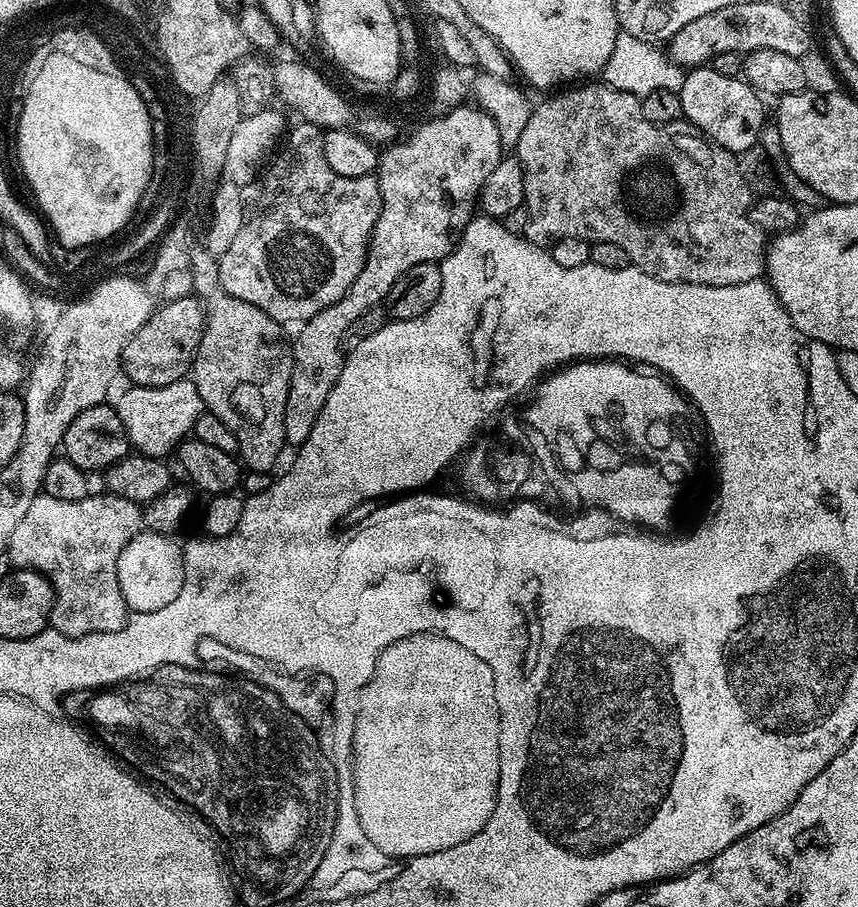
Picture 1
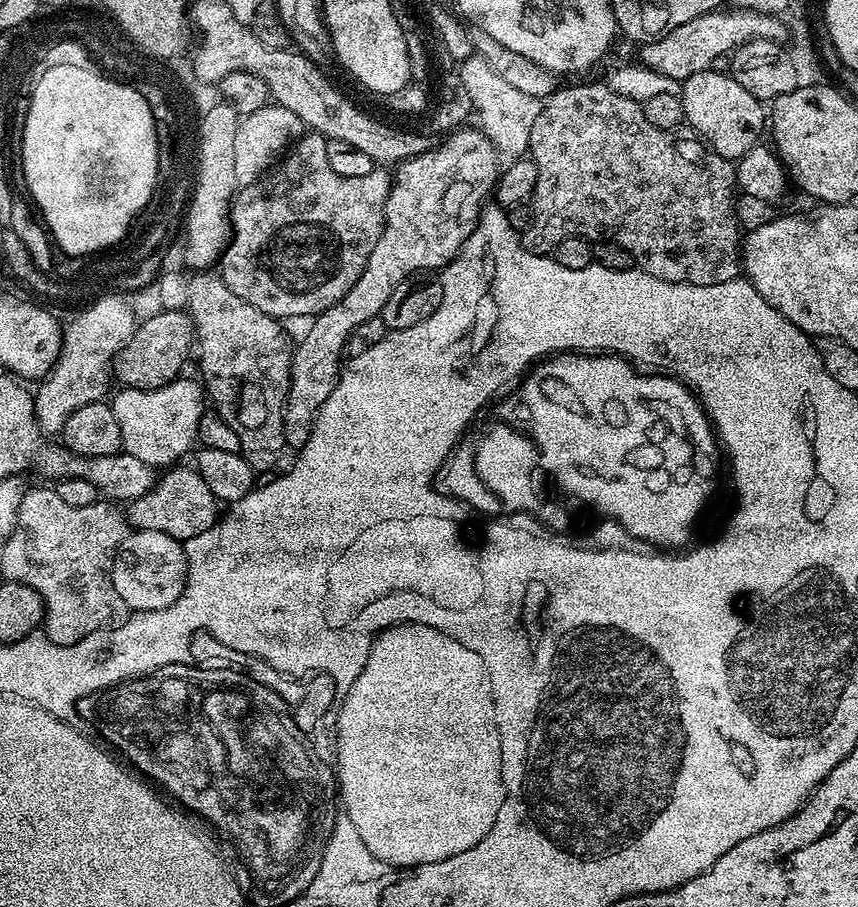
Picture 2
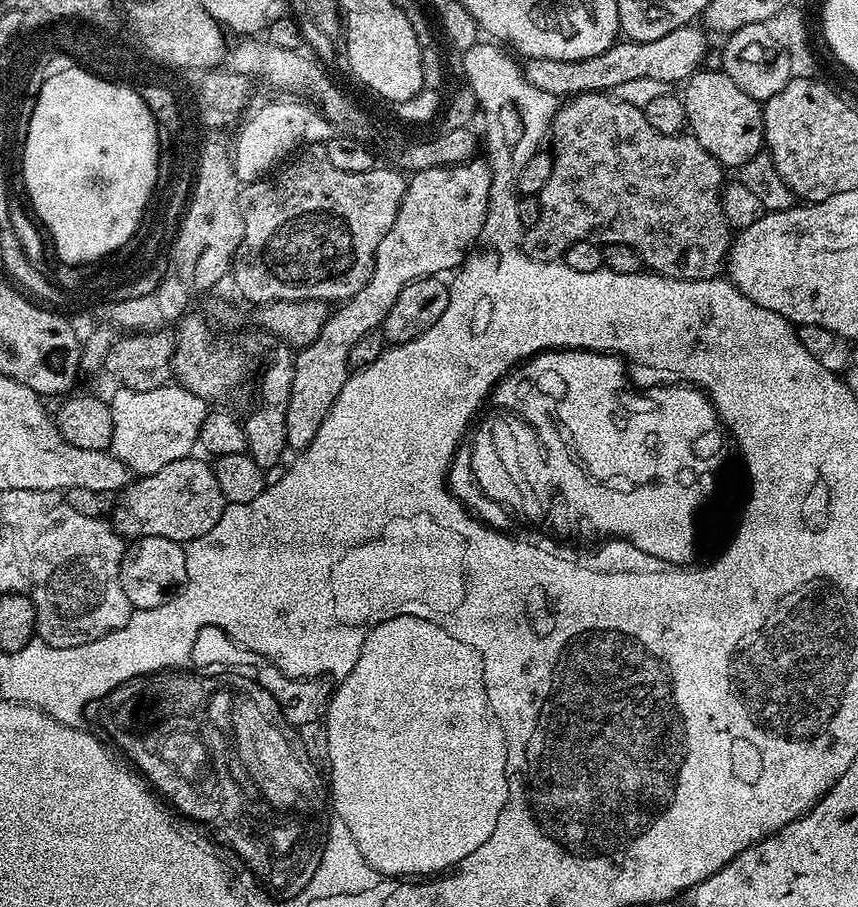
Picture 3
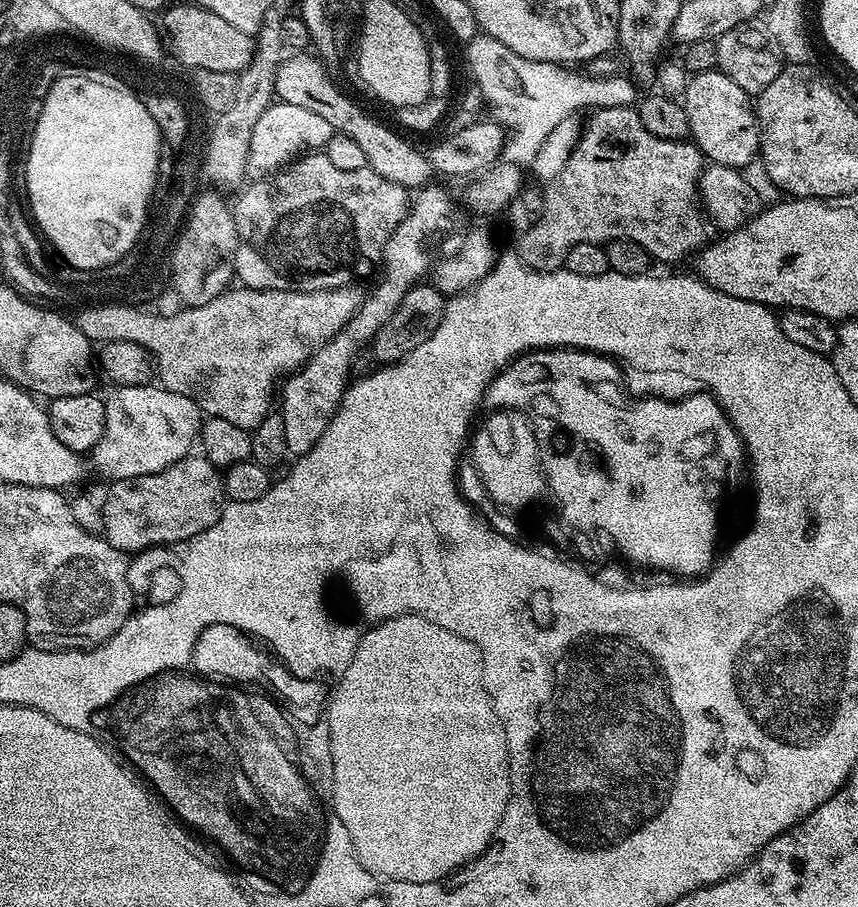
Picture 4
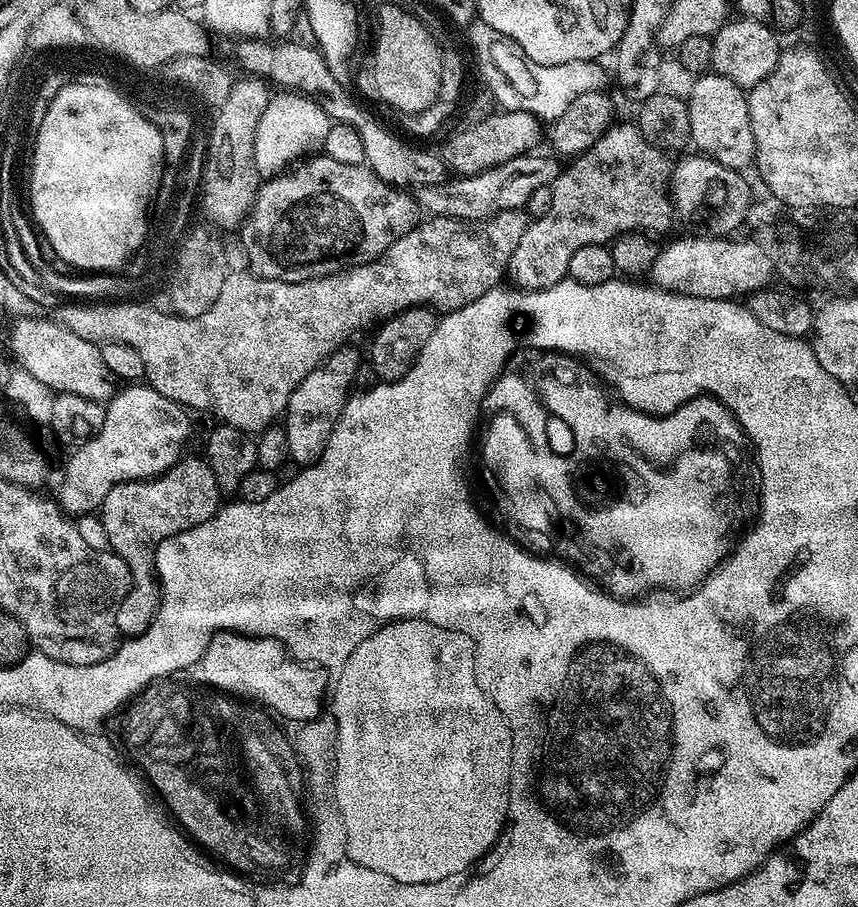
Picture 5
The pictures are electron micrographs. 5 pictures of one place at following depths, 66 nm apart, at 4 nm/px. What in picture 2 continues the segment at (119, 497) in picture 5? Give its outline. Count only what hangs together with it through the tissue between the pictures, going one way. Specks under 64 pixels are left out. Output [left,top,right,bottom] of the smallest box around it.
[126,467,220,542]

